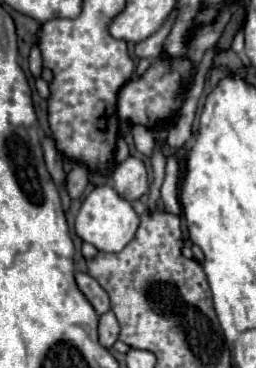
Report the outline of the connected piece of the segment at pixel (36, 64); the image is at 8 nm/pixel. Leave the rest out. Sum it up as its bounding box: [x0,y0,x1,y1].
[28,45,42,75]

